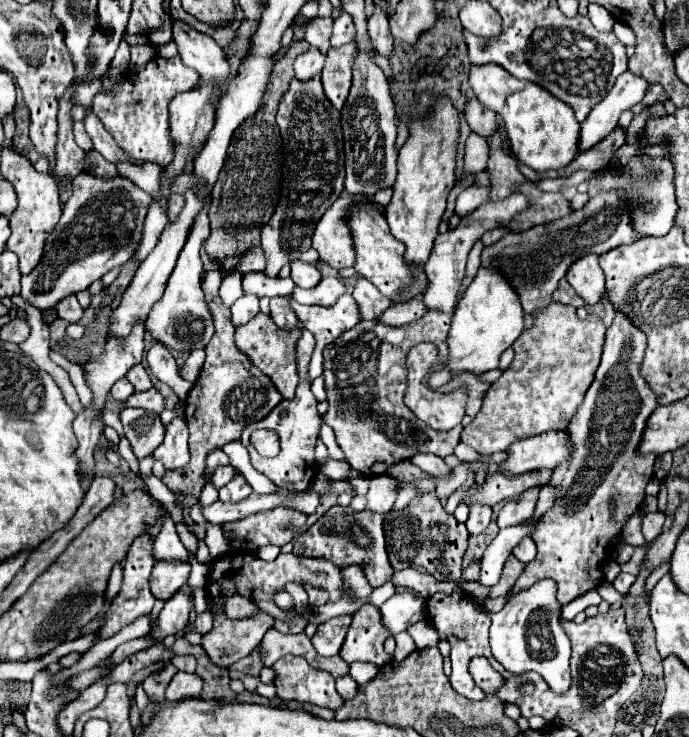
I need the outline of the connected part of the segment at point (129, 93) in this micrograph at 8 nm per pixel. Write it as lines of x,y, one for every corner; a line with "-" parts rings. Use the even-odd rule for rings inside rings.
180,56
164,60
152,58
146,68
130,72
130,76
116,86
112,94
94,96
94,114
102,120
104,128
112,134
122,150
138,160
148,160
166,168
172,162
172,138
168,132
168,104
172,96
188,92
200,84
200,76
182,64

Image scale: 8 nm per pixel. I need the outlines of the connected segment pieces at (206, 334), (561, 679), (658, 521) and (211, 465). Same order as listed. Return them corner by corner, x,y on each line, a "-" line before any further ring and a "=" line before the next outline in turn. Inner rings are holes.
208,198
208,202
204,202
204,210
198,214
194,228
190,230
188,242
186,242
184,250
180,252
176,268
170,274
170,280
166,284
164,296
154,304
154,308
146,320
146,332
150,334
150,338
154,342
160,342
178,352
192,352
196,348
204,348
208,344
208,340
214,336
212,314
208,310
206,296
200,286
200,274
204,272
202,260
200,260
200,246
208,238
208,232
210,232
208,208
210,208
210,198
=
540,580
532,588
512,596
498,614
492,614
492,656
514,676
530,670
542,672
548,686
554,692
564,694
570,688
570,640
560,624
556,584
554,580
=
648,512
648,514
644,514
642,520
644,520
642,522
642,534
644,534
646,542
656,540
656,536
662,532
662,526
664,526
664,514
=
216,449
207,456
206,464
207,474
212,475
216,466
228,465
228,456
221,449

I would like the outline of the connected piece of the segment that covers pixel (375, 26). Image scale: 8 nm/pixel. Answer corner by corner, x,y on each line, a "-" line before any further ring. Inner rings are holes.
376,6
374,16
368,20
368,32
370,32
370,38
372,38
372,42
374,42
374,50
376,50
380,56
390,58
392,52
394,52
394,44
392,44
388,20
386,20
386,16
382,14
382,8
380,8
380,6

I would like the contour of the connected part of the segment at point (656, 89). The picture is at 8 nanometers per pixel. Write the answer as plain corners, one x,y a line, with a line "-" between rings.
652,84
652,88
650,88
650,92
648,92
650,96
646,96
644,100
642,100
642,104
644,106
652,106
652,104
664,104
666,100
670,100
668,96
666,96
666,92
664,92
664,88
662,86
658,86
658,84

